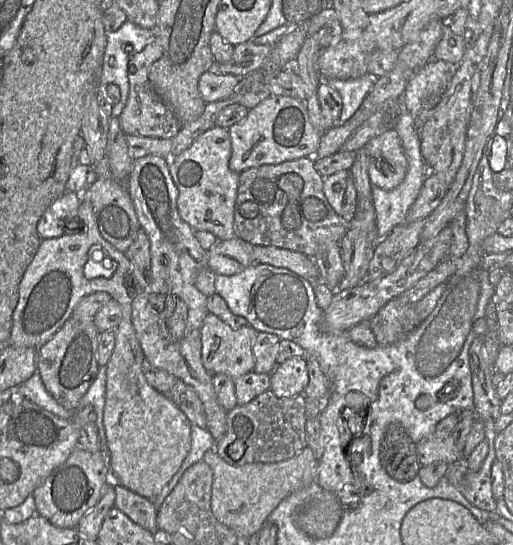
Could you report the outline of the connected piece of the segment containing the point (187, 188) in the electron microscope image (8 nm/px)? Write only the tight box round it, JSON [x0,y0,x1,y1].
[168,126,238,241]

